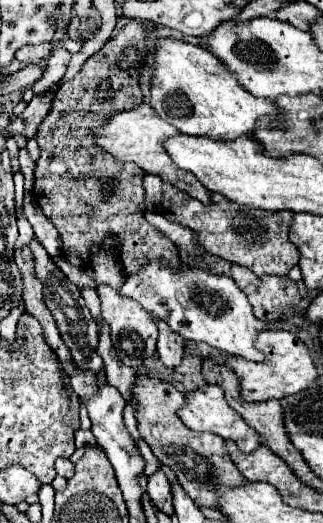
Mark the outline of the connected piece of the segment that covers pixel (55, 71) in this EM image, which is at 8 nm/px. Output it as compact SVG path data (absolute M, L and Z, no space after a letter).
M54 46L52 56L50 56L48 66L46 66L46 74L42 76L42 80L38 80L38 82L32 86L34 94L42 94L42 92L46 92L48 88L52 88L52 86L64 76L70 58L72 58L72 54L70 54L68 50L64 50L62 46Z

